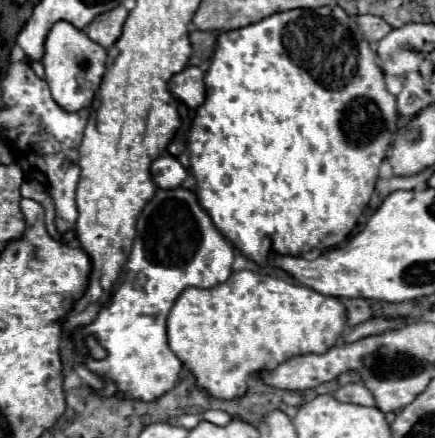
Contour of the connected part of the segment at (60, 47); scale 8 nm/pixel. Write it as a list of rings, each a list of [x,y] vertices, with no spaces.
[[[56,22],[46,38],[46,52],[42,58],[46,70],[46,82],[50,86],[54,102],[66,112],[78,112],[88,108],[94,100],[94,90],[100,88],[102,76],[106,72],[106,48],[92,42],[86,32],[76,30],[68,22]]]

